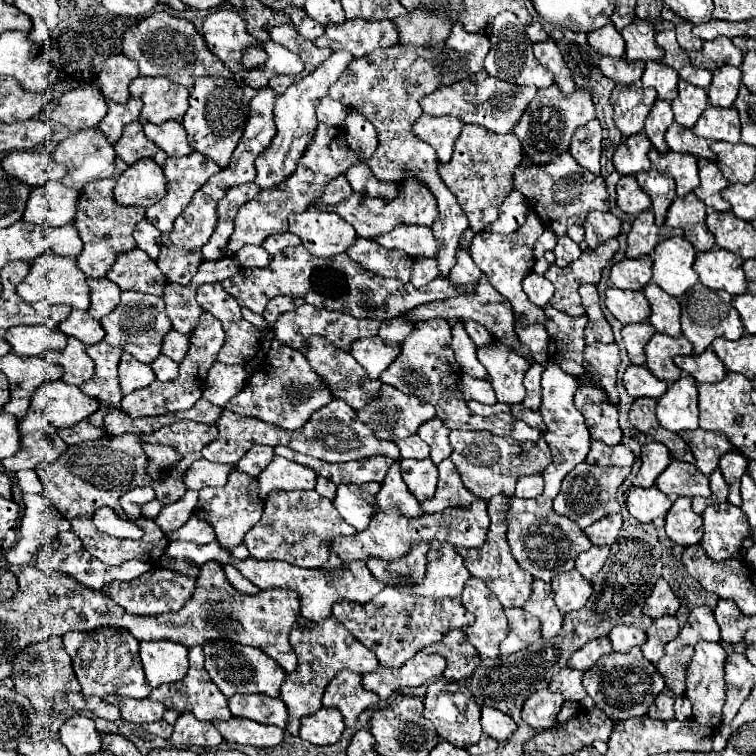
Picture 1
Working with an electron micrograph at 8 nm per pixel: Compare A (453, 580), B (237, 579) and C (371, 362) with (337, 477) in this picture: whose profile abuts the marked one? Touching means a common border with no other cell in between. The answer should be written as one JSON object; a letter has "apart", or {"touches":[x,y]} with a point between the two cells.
{"A":"apart","B":"apart","C":"apart"}

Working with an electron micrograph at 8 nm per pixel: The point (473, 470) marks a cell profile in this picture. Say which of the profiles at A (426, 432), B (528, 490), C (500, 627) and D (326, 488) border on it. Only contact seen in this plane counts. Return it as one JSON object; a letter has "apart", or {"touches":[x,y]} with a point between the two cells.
{"A":{"touches":[450,443]},"B":{"touches":[523,475]},"C":"apart","D":"apart"}

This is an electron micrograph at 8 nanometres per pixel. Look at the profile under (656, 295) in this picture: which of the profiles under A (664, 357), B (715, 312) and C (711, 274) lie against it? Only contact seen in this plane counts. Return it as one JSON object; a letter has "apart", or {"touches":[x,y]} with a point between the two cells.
{"A":{"touches":[667,334]},"B":{"touches":[680,316]},"C":"apart"}

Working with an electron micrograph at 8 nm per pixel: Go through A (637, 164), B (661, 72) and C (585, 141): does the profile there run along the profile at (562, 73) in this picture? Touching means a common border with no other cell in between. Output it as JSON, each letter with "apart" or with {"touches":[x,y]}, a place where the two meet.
{"A":"apart","B":"apart","C":"apart"}

